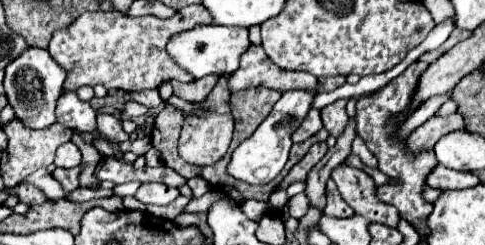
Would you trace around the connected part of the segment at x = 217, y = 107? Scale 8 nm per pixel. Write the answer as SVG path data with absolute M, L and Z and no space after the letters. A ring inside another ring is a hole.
M221 76L217 80L215 88L211 90L211 94L201 104L193 106L191 102L185 102L177 96L169 98L167 104L175 106L177 110L181 110L185 114L185 124L183 124L181 138L179 138L179 154L185 162L205 166L205 164L217 162L227 152L231 136L233 136L233 116L231 116L231 108L229 108L229 96L231 96L231 90L227 86L227 76ZM197 110L205 110L205 114L195 116Z

